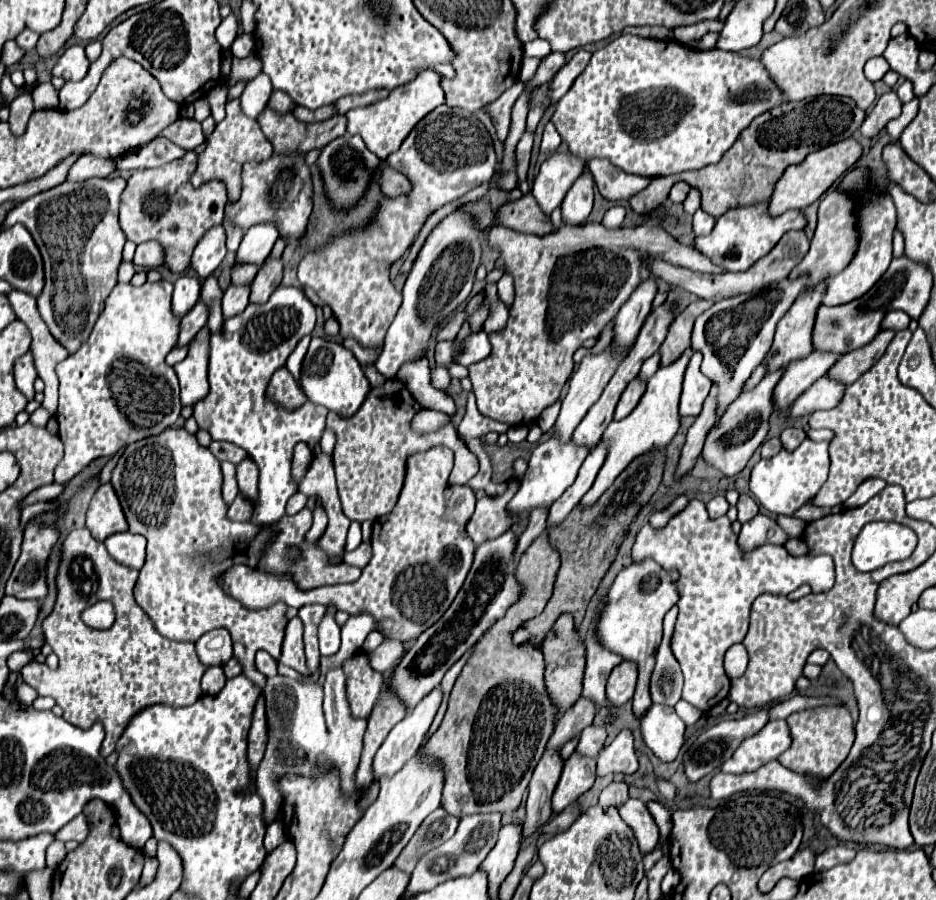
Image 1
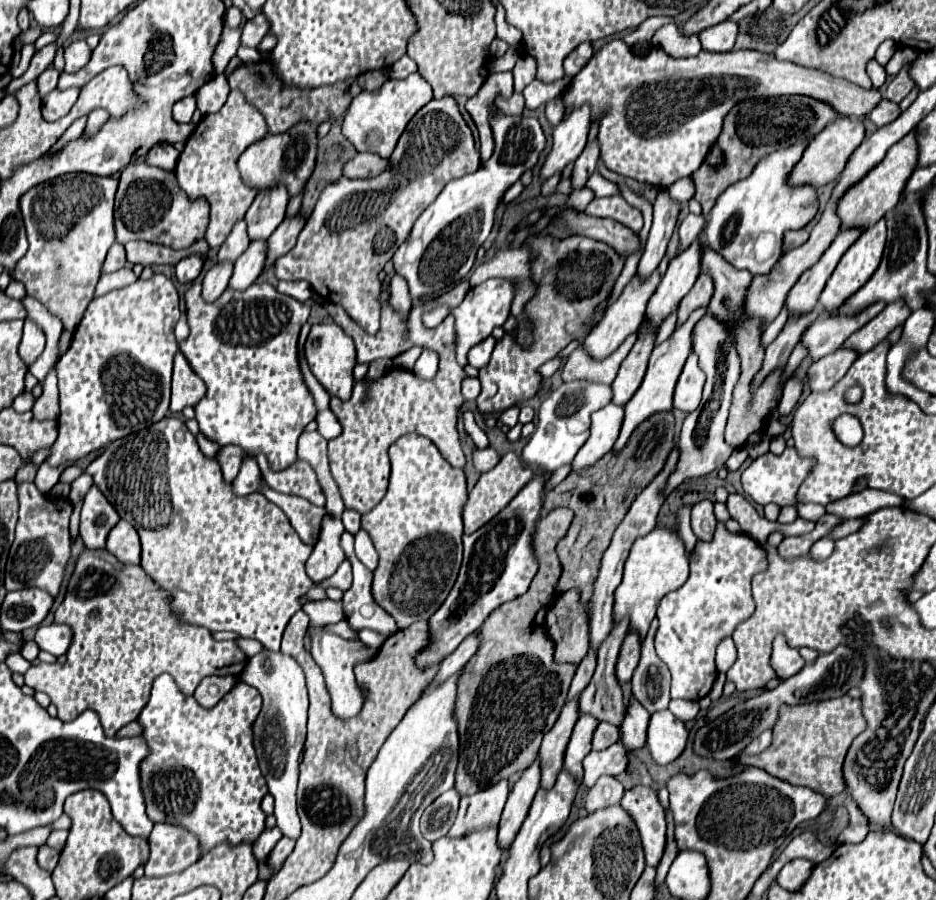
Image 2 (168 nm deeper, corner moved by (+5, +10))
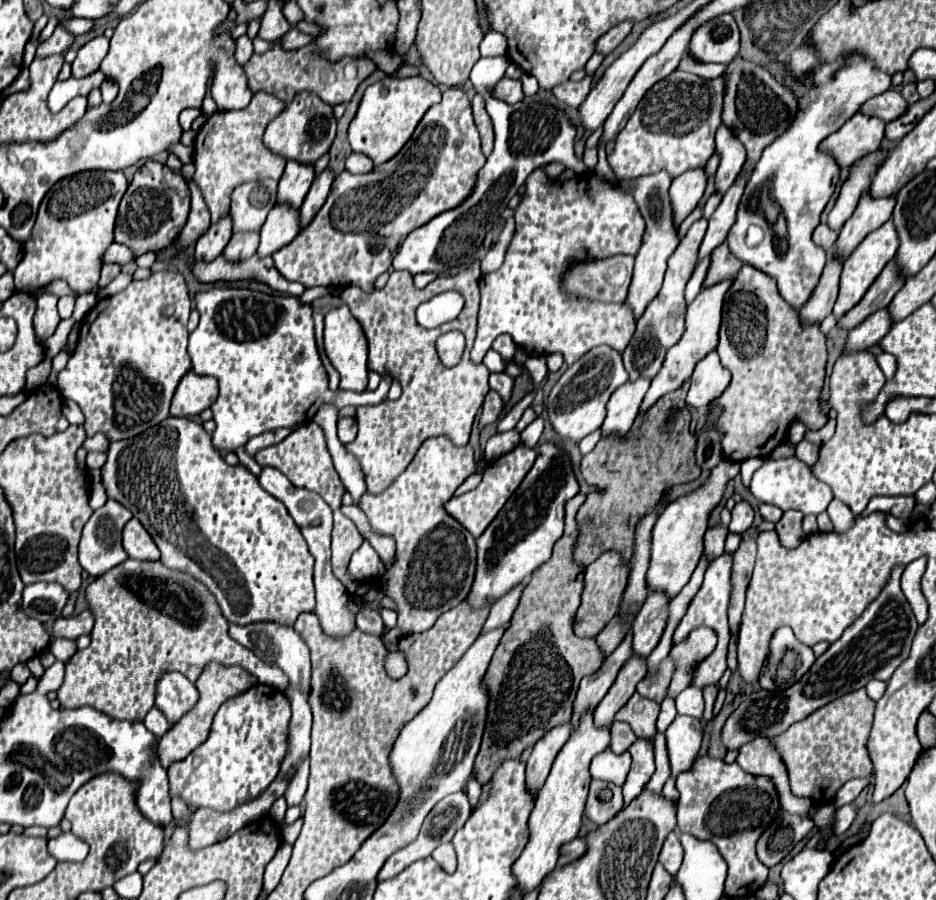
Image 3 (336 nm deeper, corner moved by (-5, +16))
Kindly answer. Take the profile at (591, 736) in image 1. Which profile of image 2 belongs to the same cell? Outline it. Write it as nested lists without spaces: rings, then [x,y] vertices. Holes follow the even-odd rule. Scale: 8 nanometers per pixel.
[[[600,722],[592,736],[592,750],[602,750],[614,742],[618,742],[618,726],[610,722]]]

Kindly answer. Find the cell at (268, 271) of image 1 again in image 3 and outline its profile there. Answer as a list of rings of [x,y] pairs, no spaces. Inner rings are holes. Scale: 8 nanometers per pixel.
[[[326,168],[322,174],[316,176],[316,180],[312,182],[310,192],[304,198],[304,204],[300,208],[300,220],[302,220],[302,228],[306,228],[306,224],[312,220],[312,216],[322,208],[322,204],[326,202],[326,196],[330,192],[330,186],[334,182],[334,172],[330,168]]]

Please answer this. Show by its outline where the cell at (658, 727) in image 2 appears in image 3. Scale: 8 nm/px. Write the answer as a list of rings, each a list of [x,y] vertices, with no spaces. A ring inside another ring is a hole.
[[[676,716],[666,730],[668,756],[670,756],[671,775],[677,777],[680,772],[692,768],[700,744],[702,744],[702,724],[690,716]]]

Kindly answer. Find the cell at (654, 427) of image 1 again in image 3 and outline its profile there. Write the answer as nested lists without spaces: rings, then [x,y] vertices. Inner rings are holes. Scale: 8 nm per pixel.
[[[728,276],[724,278],[722,282],[714,284],[714,286],[708,286],[708,288],[702,288],[700,294],[694,298],[694,302],[688,306],[688,312],[686,312],[686,332],[684,336],[680,338],[678,344],[674,344],[668,352],[666,352],[666,360],[660,368],[660,372],[656,374],[656,378],[652,378],[652,384],[650,384],[650,390],[640,406],[640,412],[646,412],[660,396],[676,390],[682,386],[682,382],[686,378],[692,376],[692,370],[694,366],[708,354],[716,348],[718,344],[718,328],[720,328],[720,320],[722,320],[722,304],[724,304],[724,294],[728,292],[728,288],[732,286],[732,282],[736,280],[736,276]]]

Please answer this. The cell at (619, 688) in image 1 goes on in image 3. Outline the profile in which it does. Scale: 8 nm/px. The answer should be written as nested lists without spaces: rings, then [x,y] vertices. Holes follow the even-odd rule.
[[[650,592],[640,612],[636,614],[632,624],[636,656],[648,656],[648,652],[652,652],[660,642],[668,620],[668,602],[670,598],[664,592]]]

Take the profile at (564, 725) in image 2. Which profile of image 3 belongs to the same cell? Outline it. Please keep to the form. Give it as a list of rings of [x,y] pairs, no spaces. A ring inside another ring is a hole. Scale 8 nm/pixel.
[[[628,632],[624,636],[624,640],[620,642],[620,646],[604,660],[604,664],[600,666],[600,670],[596,670],[594,674],[586,676],[580,682],[580,690],[576,696],[576,704],[574,704],[574,716],[572,716],[572,726],[576,728],[576,720],[580,720],[580,712],[584,712],[584,708],[588,708],[588,704],[598,706],[600,700],[604,698],[604,694],[608,692],[608,688],[614,684],[620,668],[624,666],[624,662],[632,656],[632,632]]]

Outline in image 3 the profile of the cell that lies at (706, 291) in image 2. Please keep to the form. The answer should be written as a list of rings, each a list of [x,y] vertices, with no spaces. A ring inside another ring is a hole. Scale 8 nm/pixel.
[[[722,242],[712,252],[712,262],[710,262],[710,268],[708,268],[708,276],[704,280],[704,286],[706,284],[716,284],[716,282],[728,278],[728,274],[736,274],[740,268],[742,268],[742,262],[736,256],[732,256],[732,252],[728,250],[728,244]]]

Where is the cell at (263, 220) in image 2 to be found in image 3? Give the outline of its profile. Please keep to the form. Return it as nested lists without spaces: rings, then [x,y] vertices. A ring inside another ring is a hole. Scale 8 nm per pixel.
[[[288,162],[284,176],[278,182],[278,204],[288,202],[292,208],[300,208],[304,196],[314,180],[314,164]]]

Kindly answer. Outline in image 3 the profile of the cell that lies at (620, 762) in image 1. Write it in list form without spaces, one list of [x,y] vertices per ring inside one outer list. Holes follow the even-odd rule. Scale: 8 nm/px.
[[[604,750],[602,754],[592,758],[590,764],[590,774],[596,780],[604,780],[604,782],[612,782],[622,786],[626,782],[626,776],[630,772],[630,754],[624,752],[620,756],[616,756],[612,750]]]

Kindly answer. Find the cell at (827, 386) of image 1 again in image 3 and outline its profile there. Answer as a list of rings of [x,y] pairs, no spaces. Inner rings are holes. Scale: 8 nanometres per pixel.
[[[882,308],[874,314],[870,314],[864,322],[860,322],[856,328],[852,328],[846,344],[846,352],[856,352],[856,350],[866,350],[874,344],[878,344],[886,332],[894,326],[888,308]]]

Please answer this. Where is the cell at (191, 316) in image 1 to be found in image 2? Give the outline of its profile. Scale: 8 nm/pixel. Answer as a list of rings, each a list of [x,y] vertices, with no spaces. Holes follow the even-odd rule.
[[[216,264],[214,268],[210,268],[206,278],[204,278],[202,300],[204,302],[214,302],[218,296],[222,296],[222,290],[226,290],[226,286],[228,286],[230,274],[232,274],[232,266]]]

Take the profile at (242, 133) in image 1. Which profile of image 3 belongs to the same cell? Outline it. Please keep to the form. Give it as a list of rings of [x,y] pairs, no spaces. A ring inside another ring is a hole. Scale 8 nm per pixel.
[[[256,92],[248,108],[230,110],[230,112],[216,112],[208,118],[194,140],[194,166],[196,174],[194,180],[200,186],[206,206],[210,208],[214,220],[224,216],[230,208],[230,194],[236,184],[244,184],[248,180],[262,180],[272,178],[280,180],[286,160],[270,152],[264,142],[262,134],[270,120],[274,120],[284,110],[284,102],[268,92]],[[214,194],[224,194],[226,198],[210,198]]]

